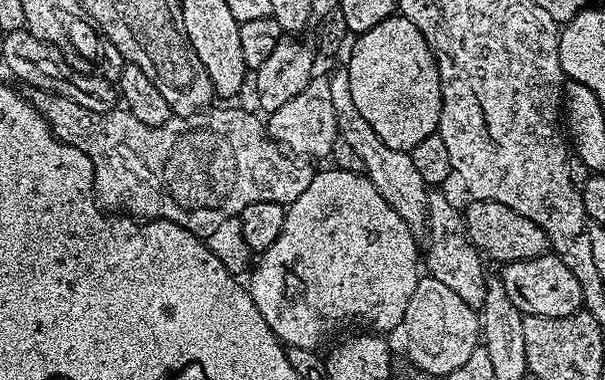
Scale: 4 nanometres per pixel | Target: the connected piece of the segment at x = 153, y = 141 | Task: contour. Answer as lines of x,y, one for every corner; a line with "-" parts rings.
31,86
25,87
22,94
31,102
34,110
38,110
38,114
42,114
42,118
47,122
50,130
59,140
66,142
70,146
74,146
78,150
82,150
82,154
86,154
86,158
90,158
92,169
94,170
94,178
92,179
94,196
105,209
111,210
116,214
125,212
136,218
169,220
186,230
190,230
195,236
201,238
207,238
210,234
214,234
214,229
226,218
239,216
240,212
246,206
250,206
250,202
278,202
285,206
293,204
305,192
306,186
310,186
314,175
313,169
310,170
304,165
307,163
293,158
268,135
265,121
255,111
252,113
247,112
244,108
216,108
217,106
209,106
203,112
192,113
189,116
173,115
165,124
155,128
154,126
145,126
143,122
138,122
138,118
134,118
134,114
130,114
120,106
113,108
110,112
86,110
82,106
78,106
78,102
70,102
70,98
58,96
50,92
43,92
40,88
33,88

